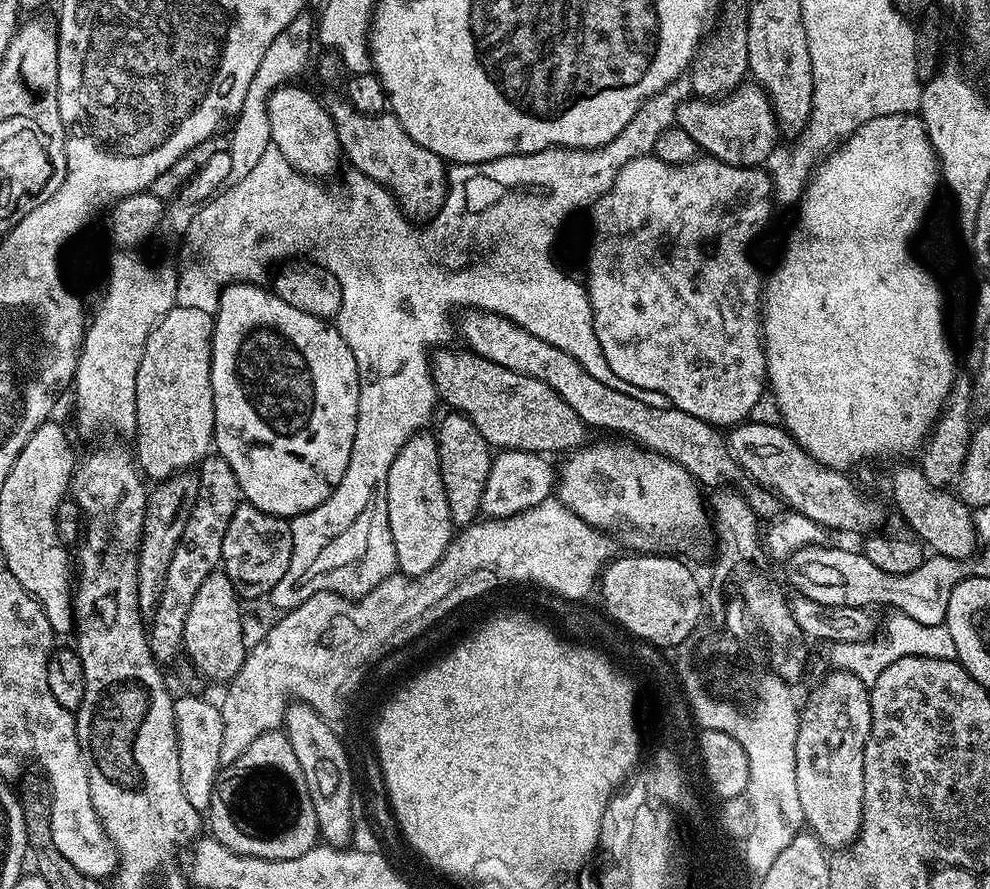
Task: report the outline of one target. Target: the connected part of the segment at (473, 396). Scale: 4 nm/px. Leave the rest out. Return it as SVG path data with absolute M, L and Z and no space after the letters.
M441 346L431 353L432 381L436 386L436 395L444 400L453 412L462 412L478 426L482 438L496 450L515 450L518 452L535 452L549 454L560 452L567 454L583 445L586 437L586 425L574 410L557 394L547 382L538 382L538 378L530 378L526 374L518 374L514 370L506 370L506 366L498 366L498 362L482 358L476 352L463 347Z

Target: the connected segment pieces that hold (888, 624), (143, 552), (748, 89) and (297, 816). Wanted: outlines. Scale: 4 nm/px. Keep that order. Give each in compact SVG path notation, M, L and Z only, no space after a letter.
M893 611L891 615L884 624L884 636L873 635L858 642L833 643L828 652L829 658L832 659L831 667L853 672L864 684L871 686L878 674L882 674L882 670L886 670L886 666L898 658L925 656L951 660L955 657L954 638L950 638L950 630L943 623L938 626L922 626L922 622L914 622L914 618L901 612Z
M187 471L159 481L149 491L138 554L138 602L140 615L146 620L152 618L161 600L162 590L165 589L166 570L169 568L170 558L173 557L173 550L181 538L182 530L185 528L185 522L192 512L193 503L197 498L198 484L199 477Z
M744 82L719 99L688 98L676 111L678 127L694 138L697 149L704 148L709 157L735 168L763 165L778 147L778 127L775 111L767 92L756 82Z
M283 731L264 732L232 764L221 767L216 777L212 807L206 813L206 820L212 823L211 835L222 846L233 848L243 856L266 858L267 860L285 860L298 858L298 854L306 854L306 850L316 847L318 843L318 818L314 814L314 802L310 802L312 792L306 786L306 774L302 774L302 762L294 754L294 746L290 746Z

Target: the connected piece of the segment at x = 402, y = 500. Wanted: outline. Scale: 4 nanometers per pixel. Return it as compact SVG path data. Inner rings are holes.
M431 431L417 432L406 442L406 446L402 446L402 450L398 450L390 466L390 474L386 478L386 510L390 518L390 534L394 538L397 569L405 576L424 576L440 561L442 554L454 539L450 502L446 502L446 486L442 486L436 438Z

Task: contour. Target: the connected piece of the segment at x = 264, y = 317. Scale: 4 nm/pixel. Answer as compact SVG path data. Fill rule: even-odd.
M256 282L229 283L221 291L218 310L214 313L210 362L210 386L216 423L214 448L223 460L230 462L230 470L234 470L234 478L238 478L241 497L247 503L258 506L258 510L266 510L266 514L291 518L301 516L303 512L314 510L314 506L326 502L326 498L334 494L338 482L342 482L342 474L346 474L354 442L354 426L358 426L358 366L350 346L346 346L342 334L329 321L319 320L314 314L306 314L302 310L294 310L290 302L282 302L275 292L260 286Z

